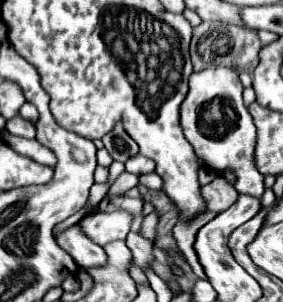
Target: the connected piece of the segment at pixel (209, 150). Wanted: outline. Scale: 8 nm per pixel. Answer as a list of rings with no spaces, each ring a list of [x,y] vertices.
[[[217,66],[217,68],[207,68],[201,72],[193,72],[189,78],[189,94],[185,98],[185,104],[181,104],[181,126],[185,132],[185,138],[191,142],[193,150],[197,156],[201,156],[209,168],[223,172],[225,168],[233,168],[237,172],[237,192],[241,194],[251,194],[261,198],[265,192],[263,186],[263,176],[253,168],[253,148],[255,148],[255,124],[251,120],[251,114],[247,112],[247,106],[243,104],[243,84],[239,82],[239,76],[233,68]]]

